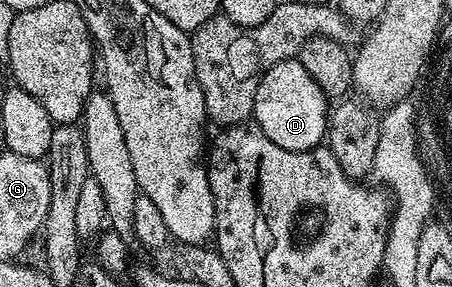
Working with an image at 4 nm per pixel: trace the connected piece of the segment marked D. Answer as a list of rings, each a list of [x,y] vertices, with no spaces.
[[[292,57],[280,64],[272,64],[272,68],[262,74],[254,97],[252,122],[262,129],[264,136],[268,136],[272,144],[280,144],[280,148],[288,148],[288,152],[314,150],[323,145],[328,134],[328,99],[324,92],[320,92],[312,76],[308,76],[304,64],[300,64],[297,57]]]

